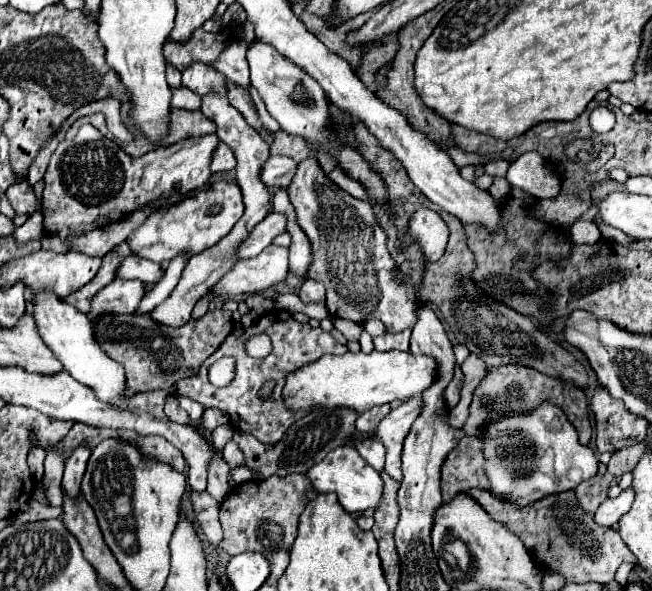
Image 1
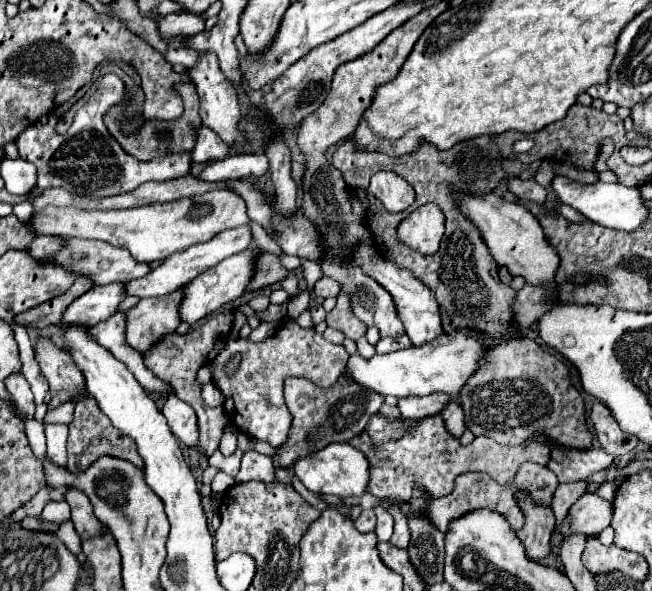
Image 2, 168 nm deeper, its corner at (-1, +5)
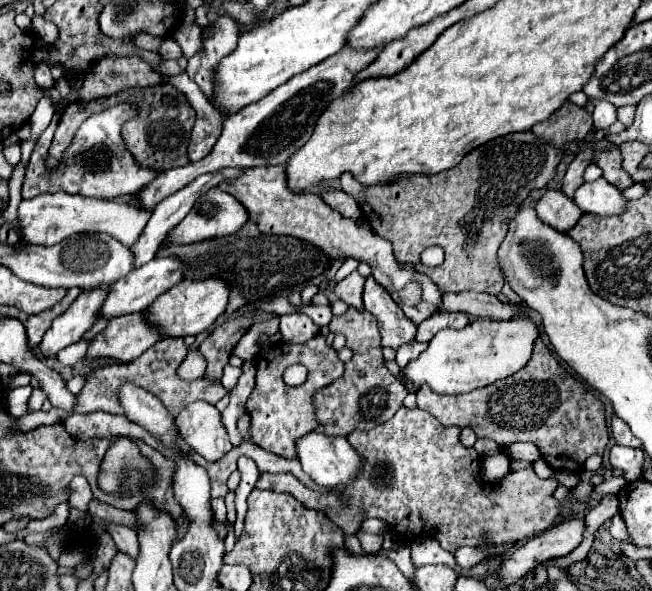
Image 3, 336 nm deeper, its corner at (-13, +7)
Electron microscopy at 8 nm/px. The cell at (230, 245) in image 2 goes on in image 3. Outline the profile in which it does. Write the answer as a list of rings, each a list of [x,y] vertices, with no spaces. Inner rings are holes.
[[[154,257],[150,263],[146,263],[140,269],[132,269],[130,275],[120,277],[118,281],[114,281],[108,287],[108,297],[104,299],[102,307],[100,307],[100,317],[104,319],[114,319],[120,315],[130,315],[130,313],[140,313],[144,311],[160,293],[168,291],[168,287],[174,287],[176,283],[180,283],[180,263],[176,263],[174,259],[160,259]]]

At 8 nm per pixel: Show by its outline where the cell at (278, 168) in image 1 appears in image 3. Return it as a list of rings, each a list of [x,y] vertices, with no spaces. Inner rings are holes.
[[[228,169],[228,171],[218,171],[218,173],[212,173],[212,175],[200,175],[200,179],[194,179],[188,187],[184,187],[184,189],[180,189],[178,193],[170,195],[168,199],[164,199],[164,203],[160,203],[160,205],[152,211],[152,217],[150,217],[148,225],[144,227],[142,235],[138,237],[138,241],[130,247],[130,251],[134,253],[134,267],[138,269],[138,267],[142,267],[144,263],[152,261],[152,259],[156,257],[156,251],[160,249],[162,241],[168,237],[168,233],[188,215],[188,211],[192,209],[192,203],[194,203],[200,195],[204,195],[204,191],[208,191],[210,187],[216,187],[216,185],[220,183],[220,179],[232,179],[232,175],[242,175],[242,171],[232,171],[232,169]]]

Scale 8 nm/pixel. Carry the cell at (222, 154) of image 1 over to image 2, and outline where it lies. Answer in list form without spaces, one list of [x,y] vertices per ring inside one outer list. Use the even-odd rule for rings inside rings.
[[[202,127],[200,129],[200,139],[196,147],[192,149],[192,161],[196,163],[214,163],[230,157],[230,147],[212,133],[212,129]]]

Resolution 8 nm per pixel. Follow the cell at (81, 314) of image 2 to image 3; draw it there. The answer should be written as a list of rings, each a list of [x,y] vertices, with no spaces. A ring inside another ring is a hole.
[[[106,289],[82,291],[80,297],[70,305],[70,309],[62,313],[44,333],[44,339],[38,345],[42,357],[52,357],[60,349],[80,341],[80,337],[96,323],[100,303],[104,301],[106,295],[108,295]]]

